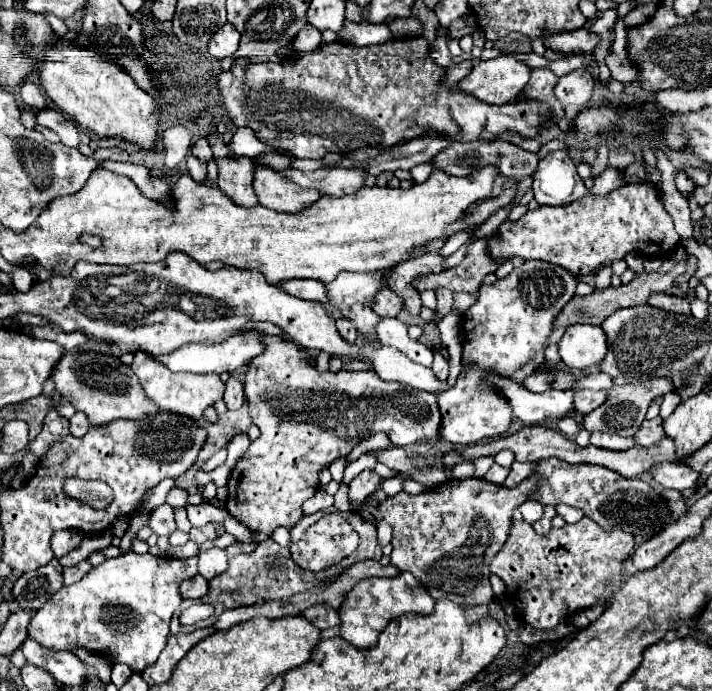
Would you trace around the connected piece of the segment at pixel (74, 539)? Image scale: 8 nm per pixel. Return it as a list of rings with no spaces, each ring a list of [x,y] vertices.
[[[56,531],[52,535],[52,551],[54,551],[56,559],[62,559],[72,549],[80,547],[80,543],[82,543],[82,533],[80,531]]]

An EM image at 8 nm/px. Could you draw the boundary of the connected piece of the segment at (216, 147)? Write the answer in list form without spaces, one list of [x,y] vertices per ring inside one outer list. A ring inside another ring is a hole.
[[[208,137],[214,159],[218,163],[218,189],[224,191],[240,207],[256,207],[254,195],[254,161],[248,157],[236,157],[220,137]]]

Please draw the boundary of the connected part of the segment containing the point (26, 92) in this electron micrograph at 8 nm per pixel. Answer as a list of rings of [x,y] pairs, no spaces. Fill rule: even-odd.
[[[22,83],[20,85],[20,97],[30,107],[36,107],[36,109],[44,109],[46,107],[46,99],[40,93],[38,85],[34,85],[34,83]]]

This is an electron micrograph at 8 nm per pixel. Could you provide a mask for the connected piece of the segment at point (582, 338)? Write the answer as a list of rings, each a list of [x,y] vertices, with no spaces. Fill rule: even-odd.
[[[576,325],[568,327],[558,343],[560,359],[574,369],[586,369],[598,365],[608,351],[606,335],[600,325]]]

